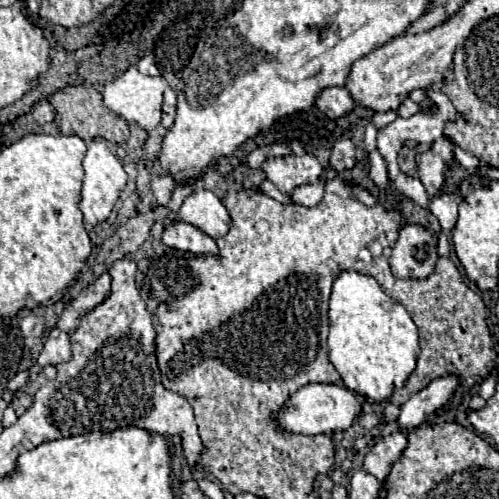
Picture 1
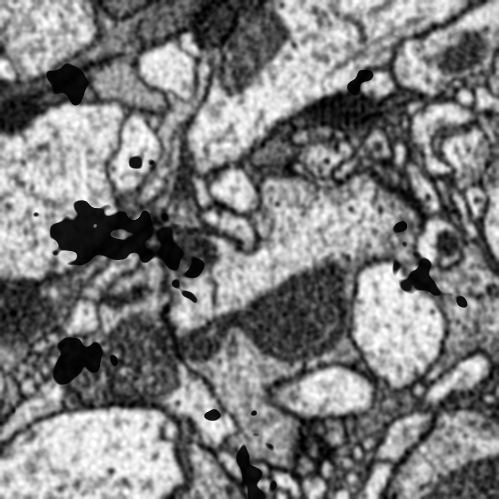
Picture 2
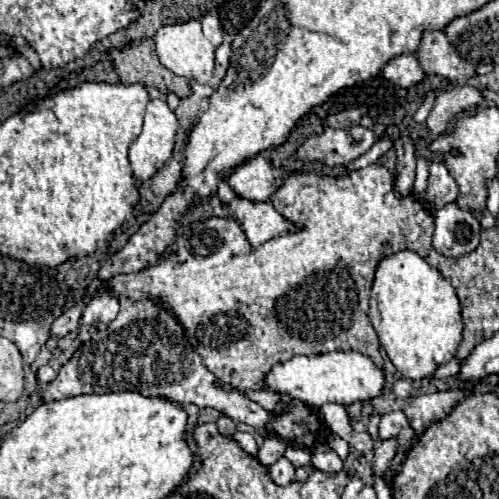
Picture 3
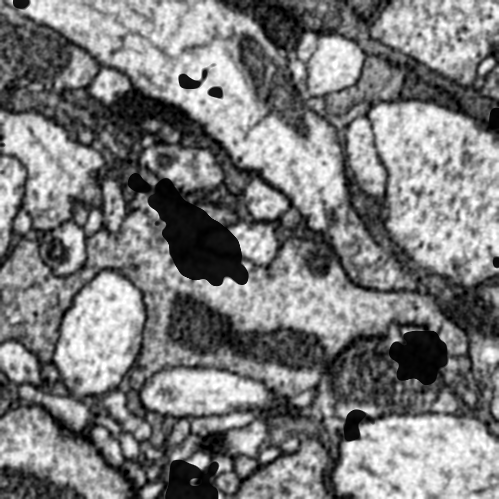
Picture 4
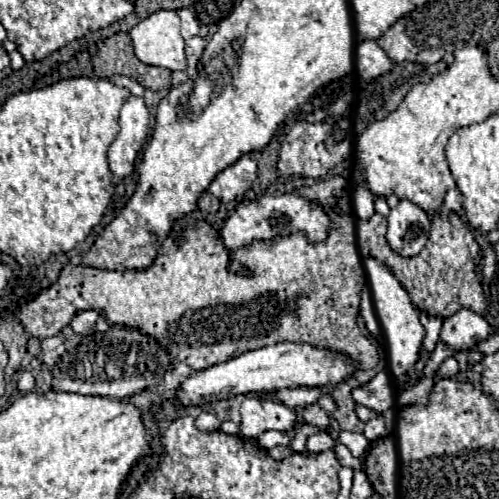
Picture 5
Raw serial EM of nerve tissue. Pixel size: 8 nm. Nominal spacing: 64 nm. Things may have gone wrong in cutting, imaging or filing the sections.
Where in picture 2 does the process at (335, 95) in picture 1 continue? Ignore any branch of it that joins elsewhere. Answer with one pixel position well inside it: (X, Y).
(378, 85)

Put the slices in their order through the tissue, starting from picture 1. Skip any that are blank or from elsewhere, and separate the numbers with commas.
1, 2, 3, 4, 5

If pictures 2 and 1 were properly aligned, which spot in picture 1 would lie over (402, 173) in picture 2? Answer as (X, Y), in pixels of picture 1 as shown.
(370, 189)

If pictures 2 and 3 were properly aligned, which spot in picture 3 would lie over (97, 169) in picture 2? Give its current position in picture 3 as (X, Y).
(117, 152)

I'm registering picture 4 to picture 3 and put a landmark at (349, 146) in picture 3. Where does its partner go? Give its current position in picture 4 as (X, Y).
(169, 161)

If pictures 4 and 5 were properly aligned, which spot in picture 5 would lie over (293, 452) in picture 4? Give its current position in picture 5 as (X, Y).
(205, 428)

